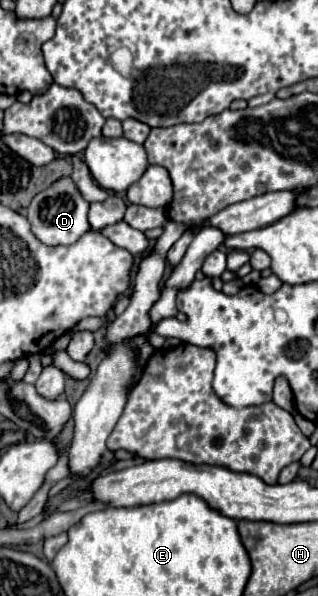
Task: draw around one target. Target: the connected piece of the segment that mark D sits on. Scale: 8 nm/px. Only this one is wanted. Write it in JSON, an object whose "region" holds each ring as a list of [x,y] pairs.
{"region":[[[58,177],[50,187],[36,193],[28,207],[28,221],[32,225],[32,233],[46,245],[72,245],[86,231],[90,231],[88,207],[90,203],[80,195],[74,181],[70,177]]]}

